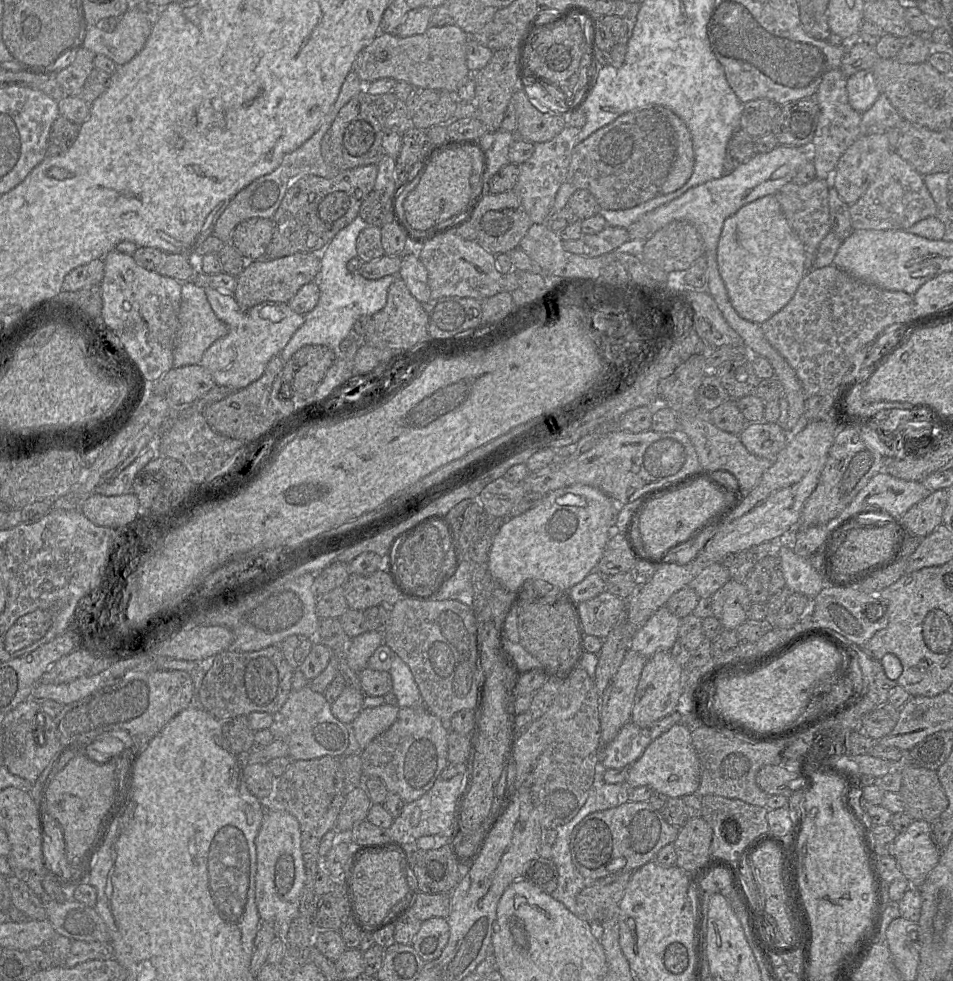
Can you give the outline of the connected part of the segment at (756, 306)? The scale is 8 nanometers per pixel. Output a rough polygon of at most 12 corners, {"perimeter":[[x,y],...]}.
{"perimeter":[[775,195],[723,224],[717,264],[738,315],[794,297],[804,246]]}

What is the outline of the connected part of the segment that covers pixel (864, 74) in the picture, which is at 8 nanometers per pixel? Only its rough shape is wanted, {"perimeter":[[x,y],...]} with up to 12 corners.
{"perimeter":[[871,70],[848,77],[849,104],[861,114],[880,95]]}

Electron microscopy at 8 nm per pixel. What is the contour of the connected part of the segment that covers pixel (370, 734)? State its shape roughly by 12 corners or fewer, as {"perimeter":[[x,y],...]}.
{"perimeter":[[398,705],[363,708],[351,723],[364,749],[397,719]]}

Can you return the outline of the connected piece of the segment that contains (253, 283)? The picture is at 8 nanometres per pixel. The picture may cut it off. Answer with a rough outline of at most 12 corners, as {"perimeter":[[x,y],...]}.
{"perimeter":[[319,253],[247,261],[242,310],[288,302],[321,269]]}

